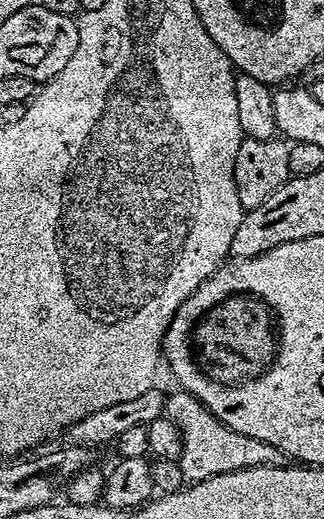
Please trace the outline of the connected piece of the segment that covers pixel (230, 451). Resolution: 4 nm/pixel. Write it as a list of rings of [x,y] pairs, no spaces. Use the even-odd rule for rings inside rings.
[[[183,390],[168,392],[164,398],[164,415],[182,434],[181,454],[178,459],[185,481],[195,482],[214,478],[218,474],[230,474],[234,470],[246,470],[254,466],[277,466],[285,463],[284,453],[279,452],[270,442],[258,442],[258,438],[246,438],[246,434],[238,434],[238,430],[230,430],[194,394]]]

